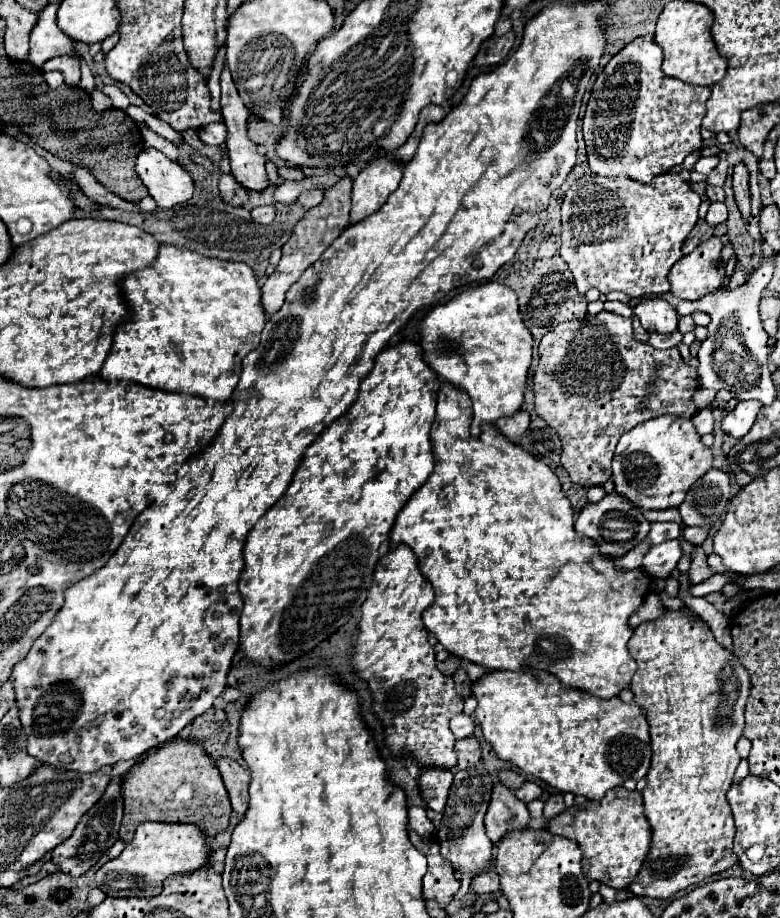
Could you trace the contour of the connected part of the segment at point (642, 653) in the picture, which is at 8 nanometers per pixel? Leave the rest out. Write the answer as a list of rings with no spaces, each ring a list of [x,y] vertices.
[[[667,612],[663,618],[657,618],[653,622],[645,622],[639,624],[629,640],[629,652],[637,662],[637,670],[635,676],[631,680],[631,690],[635,694],[635,704],[643,708],[645,718],[649,722],[649,732],[651,732],[651,748],[653,748],[653,758],[651,758],[651,768],[645,776],[647,786],[641,792],[643,794],[643,806],[645,806],[645,816],[651,824],[651,832],[653,832],[653,844],[649,850],[649,856],[645,860],[645,864],[641,866],[641,872],[637,874],[637,878],[633,880],[633,884],[629,886],[629,890],[635,896],[649,896],[649,898],[671,898],[675,892],[685,890],[689,886],[695,886],[699,882],[703,882],[705,878],[719,874],[721,870],[727,870],[731,866],[737,864],[737,856],[733,854],[731,846],[733,846],[733,836],[735,836],[735,824],[733,824],[733,816],[731,816],[731,808],[727,804],[727,790],[731,788],[733,782],[733,774],[735,768],[739,766],[739,754],[737,754],[737,740],[743,734],[743,712],[745,712],[745,702],[749,696],[749,674],[745,672],[745,668],[741,668],[739,660],[735,654],[727,652],[723,646],[719,646],[711,634],[711,630],[695,620],[691,620],[685,612]]]

